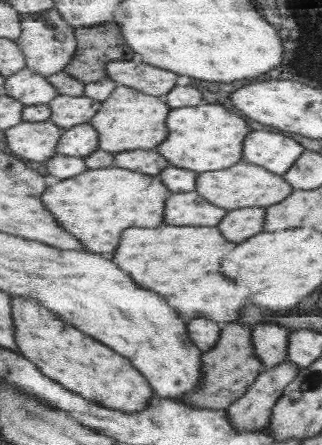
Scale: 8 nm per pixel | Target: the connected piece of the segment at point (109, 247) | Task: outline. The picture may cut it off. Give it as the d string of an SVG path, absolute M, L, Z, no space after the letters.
M113 165L104 169L89 169L74 179L66 179L66 181L50 187L48 193L44 195L44 205L48 205L48 209L52 209L52 213L56 213L56 218L60 217L60 223L64 225L64 229L74 233L76 237L80 238L80 241L88 245L88 252L112 253L120 247L122 235L126 229L130 229L130 227L154 229L166 221L167 203L175 193L162 179L159 175L154 176Z

